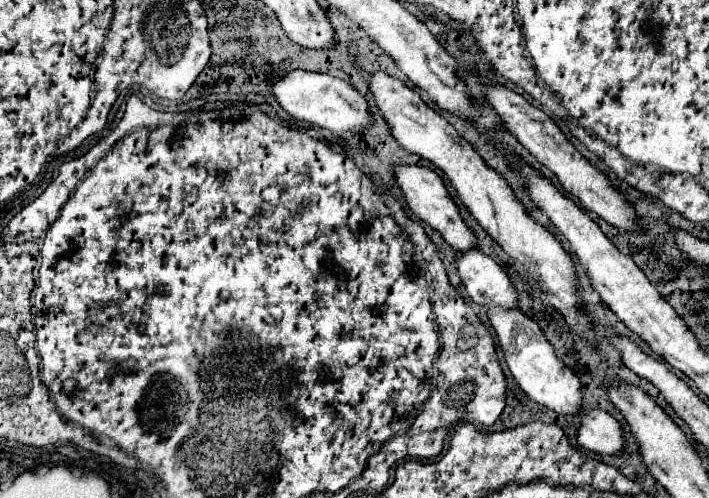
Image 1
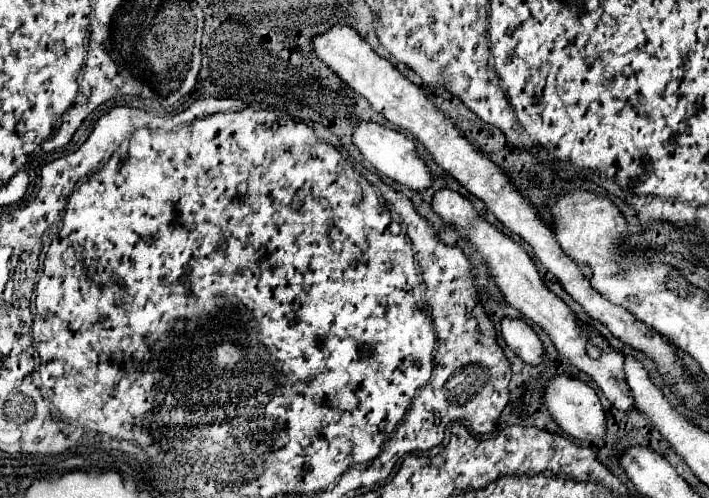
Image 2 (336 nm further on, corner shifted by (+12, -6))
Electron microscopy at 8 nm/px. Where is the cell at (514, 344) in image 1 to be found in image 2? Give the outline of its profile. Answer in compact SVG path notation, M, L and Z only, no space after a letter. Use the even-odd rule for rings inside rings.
M554 375L546 381L542 399L544 399L544 407L548 409L552 419L558 423L558 427L564 429L564 433L568 433L576 439L586 439L586 441L604 435L606 419L604 419L602 403L600 403L596 391L592 387L588 387L584 381L568 377L568 375Z

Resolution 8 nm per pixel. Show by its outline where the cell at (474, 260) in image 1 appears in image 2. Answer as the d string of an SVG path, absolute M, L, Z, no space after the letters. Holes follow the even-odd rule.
M502 317L500 321L502 327L502 337L506 345L526 363L538 365L542 361L542 343L534 329L524 321L524 319L514 319L514 317Z

